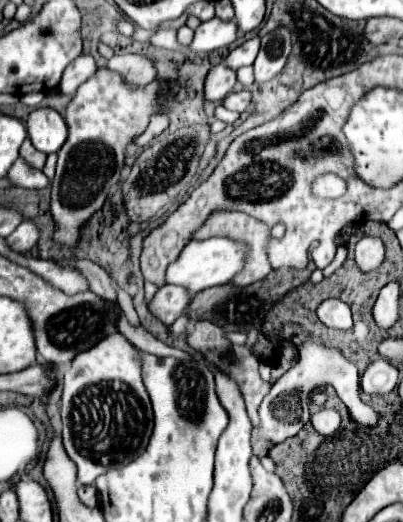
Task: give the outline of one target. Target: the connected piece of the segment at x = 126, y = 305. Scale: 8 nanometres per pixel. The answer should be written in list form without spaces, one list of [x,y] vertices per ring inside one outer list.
[[[116,287],[116,292],[119,306],[123,310],[125,316],[128,318],[130,324],[133,326],[139,325],[140,320],[137,312],[134,309],[130,296],[124,290],[120,289],[120,287]]]

